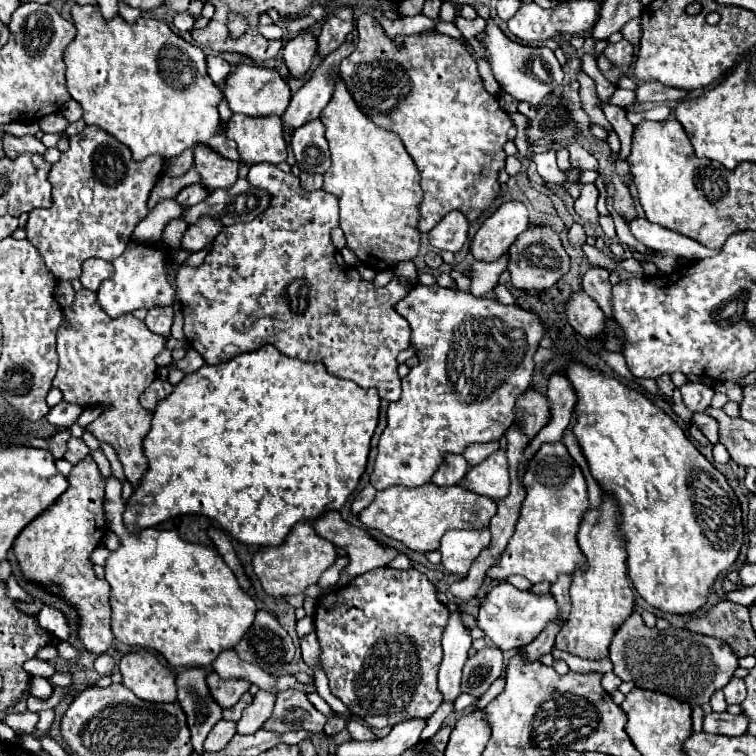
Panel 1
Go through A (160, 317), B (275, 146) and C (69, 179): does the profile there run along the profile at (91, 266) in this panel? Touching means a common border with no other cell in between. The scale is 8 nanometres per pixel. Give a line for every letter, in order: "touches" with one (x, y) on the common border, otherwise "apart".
A: apart
B: apart
C: touches (93, 257)

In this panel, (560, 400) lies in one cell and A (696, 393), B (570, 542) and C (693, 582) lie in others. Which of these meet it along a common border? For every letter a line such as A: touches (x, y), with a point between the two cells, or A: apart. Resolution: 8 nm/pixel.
A: apart
B: touches (541, 445)
C: touches (572, 387)

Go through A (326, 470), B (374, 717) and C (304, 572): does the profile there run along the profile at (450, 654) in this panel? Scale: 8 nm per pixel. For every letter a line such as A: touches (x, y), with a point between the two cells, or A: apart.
A: apart
B: touches (441, 659)
C: apart

